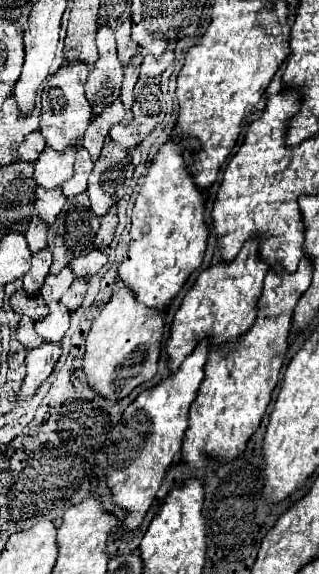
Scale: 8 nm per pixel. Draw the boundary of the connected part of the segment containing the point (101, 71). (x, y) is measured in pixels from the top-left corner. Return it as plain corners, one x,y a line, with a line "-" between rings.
108,25
98,27
98,61
90,67
86,81
86,97
94,113
100,113
112,105
120,95
120,85
124,79
124,65
118,61
114,31

